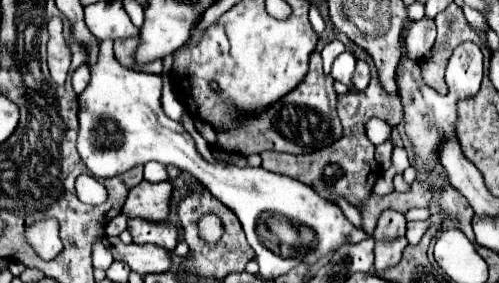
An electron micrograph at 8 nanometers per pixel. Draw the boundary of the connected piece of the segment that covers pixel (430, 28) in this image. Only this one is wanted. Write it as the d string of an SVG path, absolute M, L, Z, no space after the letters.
M424 17L420 21L408 23L408 31L404 37L404 55L418 61L424 57L424 53L434 45L436 37L436 25L432 19Z

